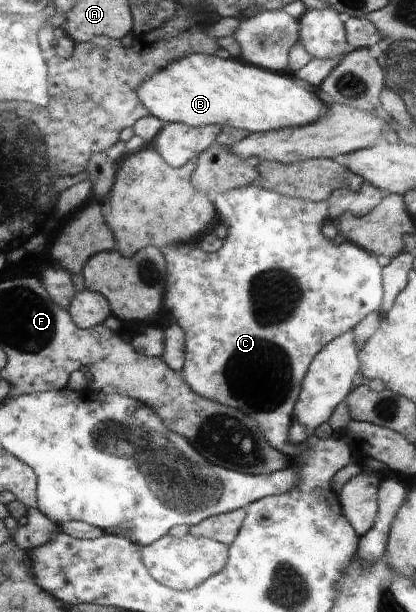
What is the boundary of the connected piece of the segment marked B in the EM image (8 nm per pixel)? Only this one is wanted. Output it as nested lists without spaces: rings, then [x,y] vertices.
[[[198,53],[170,63],[170,67],[160,73],[156,71],[138,87],[138,96],[151,115],[164,125],[228,125],[248,134],[308,125],[327,114],[326,105],[314,99],[316,95],[312,91],[306,91],[306,87],[286,75],[270,73],[234,59]]]

